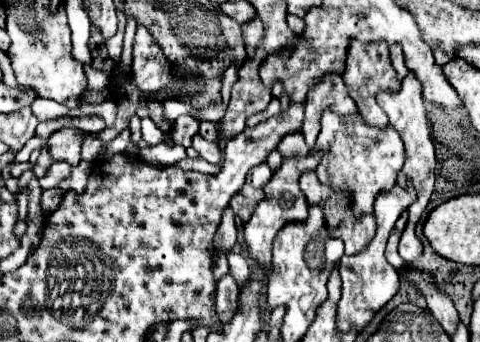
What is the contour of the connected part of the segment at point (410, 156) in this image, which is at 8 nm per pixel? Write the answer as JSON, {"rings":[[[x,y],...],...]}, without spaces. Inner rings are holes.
{"rings":[[[410,71],[402,81],[400,81],[400,89],[398,91],[380,91],[378,93],[378,105],[386,111],[390,125],[394,125],[394,129],[398,129],[398,133],[402,133],[402,141],[404,141],[404,167],[402,173],[410,179],[412,187],[416,189],[418,199],[414,201],[414,205],[410,205],[408,209],[408,223],[406,229],[402,233],[400,245],[398,245],[398,253],[406,263],[414,263],[420,255],[422,255],[422,243],[414,233],[414,227],[422,215],[422,211],[426,209],[430,195],[434,191],[434,169],[436,169],[436,157],[434,157],[434,143],[430,137],[430,123],[428,123],[428,115],[426,115],[426,107],[422,101],[422,85],[418,83],[416,75]]]}

